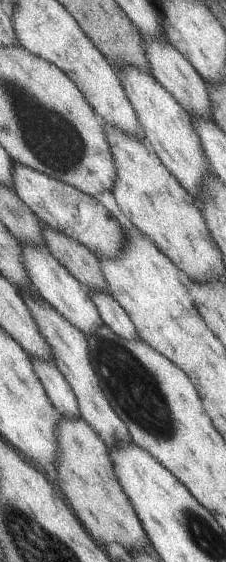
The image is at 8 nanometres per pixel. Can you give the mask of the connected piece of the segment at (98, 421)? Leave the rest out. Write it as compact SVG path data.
M25 293L24 295L21 294L21 296L24 298L33 320L38 326L38 331L50 346L55 366L75 393L80 412L79 418L91 426L109 448L116 447L121 443L131 443L126 424L117 416L100 389L98 376L94 373L90 363L90 350L84 332L76 329L66 318L63 318L62 314L59 314L57 310L48 305L38 295Z

